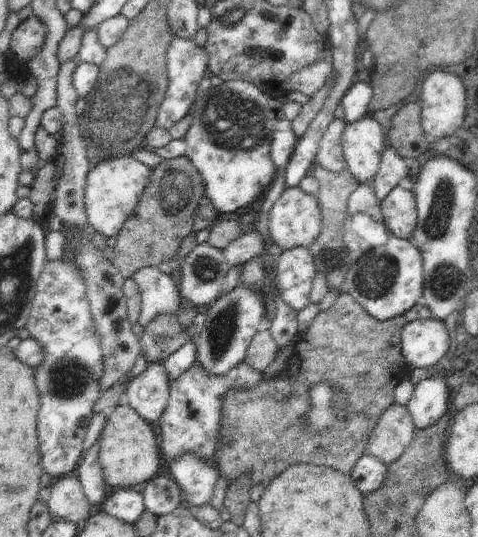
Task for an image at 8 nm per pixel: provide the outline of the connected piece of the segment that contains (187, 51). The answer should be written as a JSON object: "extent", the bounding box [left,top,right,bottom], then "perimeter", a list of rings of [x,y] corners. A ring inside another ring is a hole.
{"extent":[154,38,209,130],"perimeter":[[[183,38],[173,39],[166,56],[168,89],[166,90],[163,103],[159,107],[157,121],[154,126],[169,130],[187,116],[193,103],[198,99],[196,93],[201,81],[204,79],[208,60],[209,55],[207,51],[197,45],[194,40]]]}

